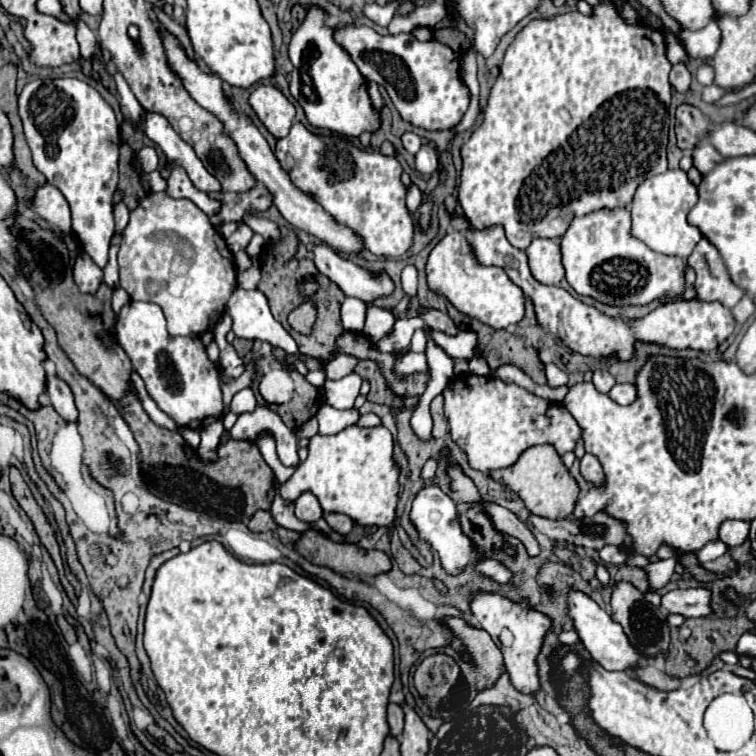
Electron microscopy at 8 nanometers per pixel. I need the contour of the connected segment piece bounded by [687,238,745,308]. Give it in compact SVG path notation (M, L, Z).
M707 238L699 240L693 254L687 258L687 266L697 274L695 292L699 300L721 302L733 308L745 296L745 292L731 282L717 248Z

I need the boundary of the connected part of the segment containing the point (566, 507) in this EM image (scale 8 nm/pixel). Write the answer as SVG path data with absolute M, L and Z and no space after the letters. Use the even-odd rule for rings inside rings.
M549 444L527 448L513 466L493 470L493 472L489 472L489 476L493 480L503 480L505 486L509 490L513 490L525 502L525 508L531 514L551 518L551 520L567 518L573 512L577 496L579 496L579 486L577 486L575 478L563 466L557 450L553 446L549 446ZM535 478L537 478L537 492L535 492Z

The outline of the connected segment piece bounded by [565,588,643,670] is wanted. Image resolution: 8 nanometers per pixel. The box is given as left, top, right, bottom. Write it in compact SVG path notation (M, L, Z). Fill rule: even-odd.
M571 588L567 592L567 600L565 600L565 606L567 606L567 612L569 612L569 618L573 620L573 628L575 632L579 634L583 646L587 648L587 652L591 654L591 658L595 662L599 662L605 670L627 670L627 668L633 668L637 666L639 658L643 658L629 642L627 642L627 636L623 632L623 628L613 622L613 618L609 616L609 612L605 612L603 608L597 606L595 600L591 600L587 594Z

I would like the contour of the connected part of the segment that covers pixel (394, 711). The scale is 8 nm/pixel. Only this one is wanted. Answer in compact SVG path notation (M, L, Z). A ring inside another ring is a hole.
M389 704L387 722L389 722L389 728L391 728L391 736L399 736L403 732L403 710L401 710L401 706Z

